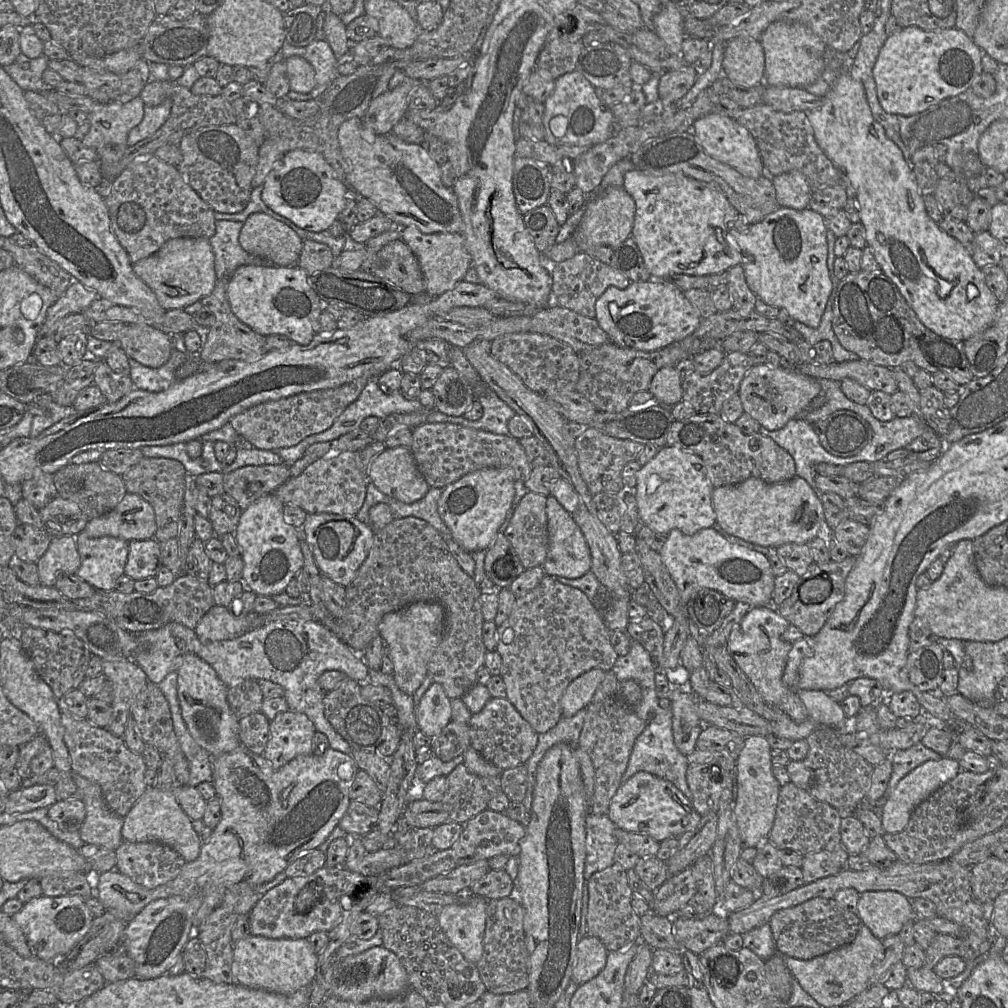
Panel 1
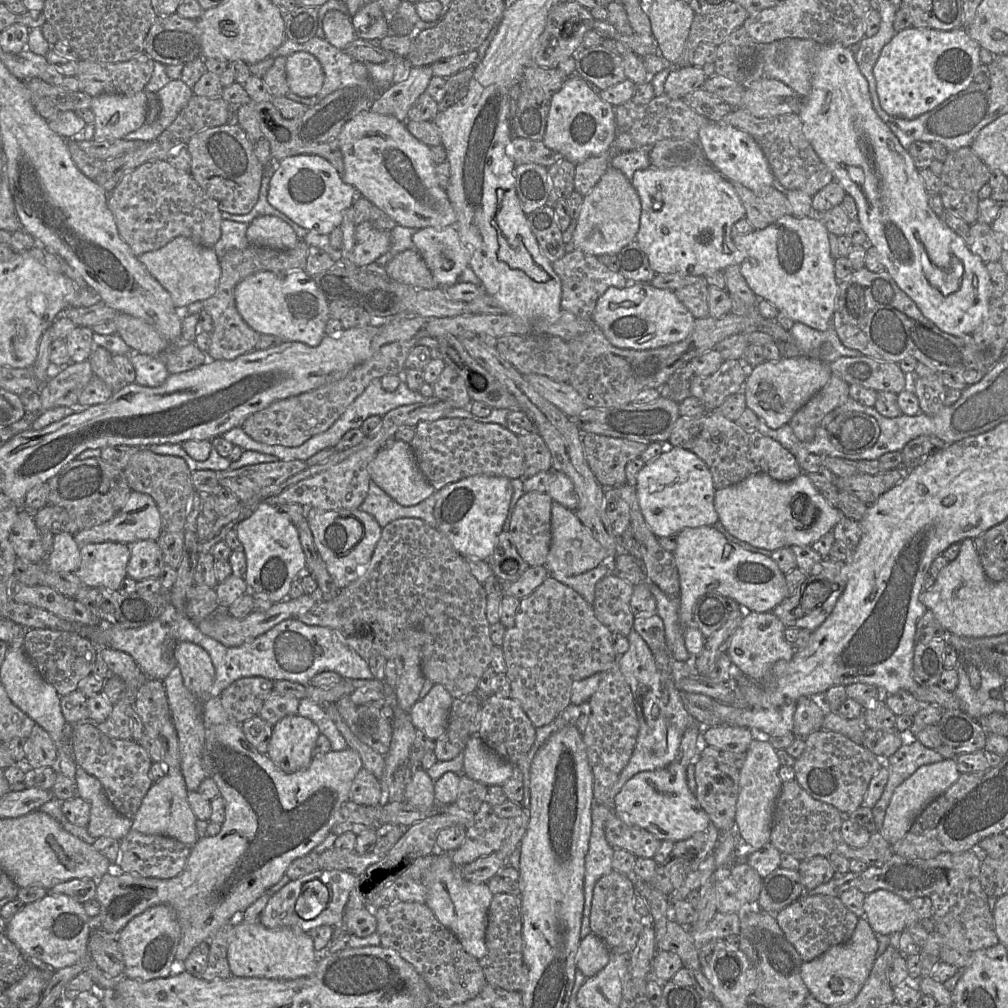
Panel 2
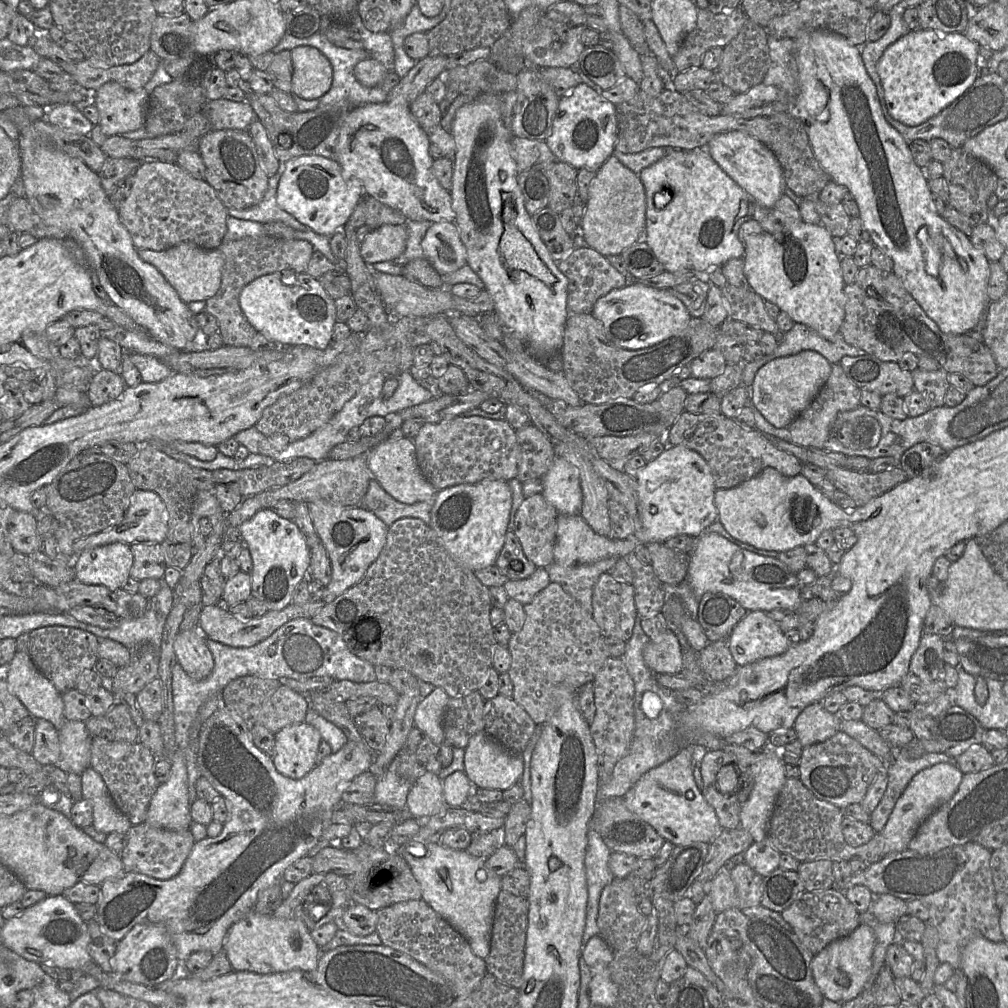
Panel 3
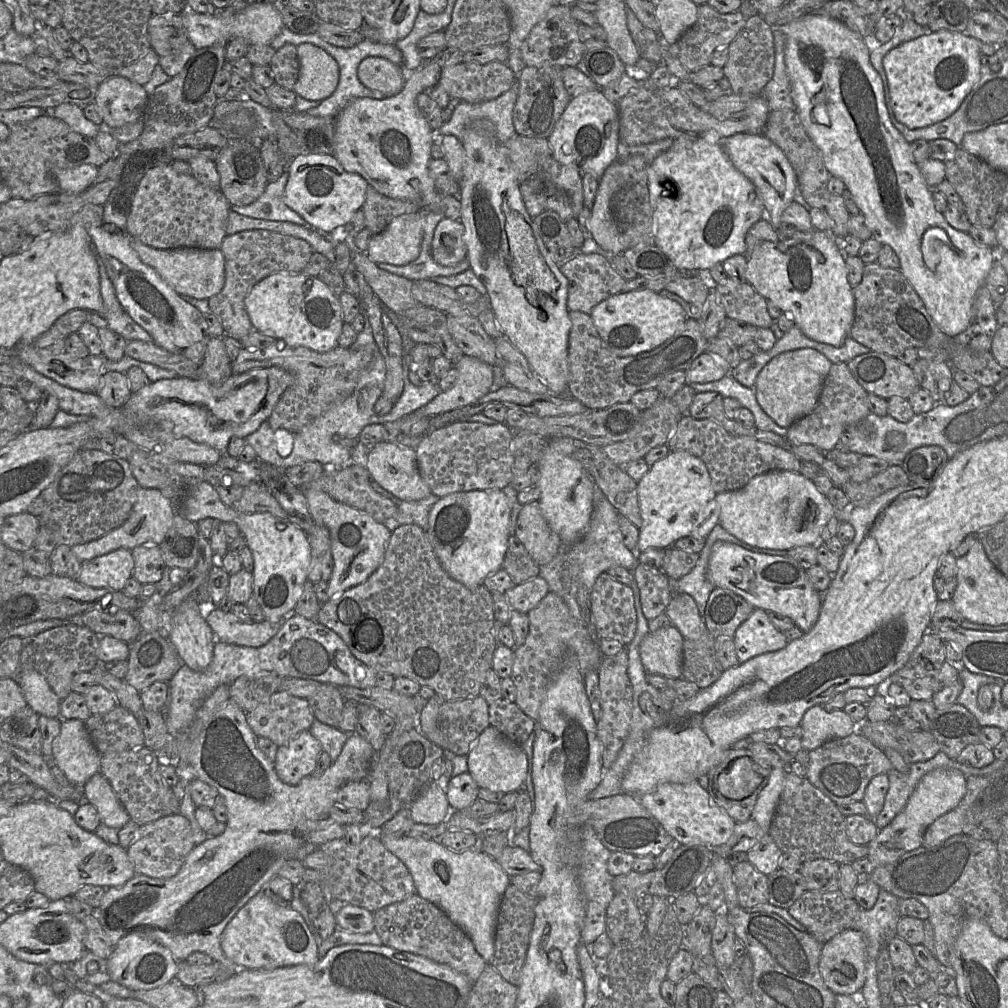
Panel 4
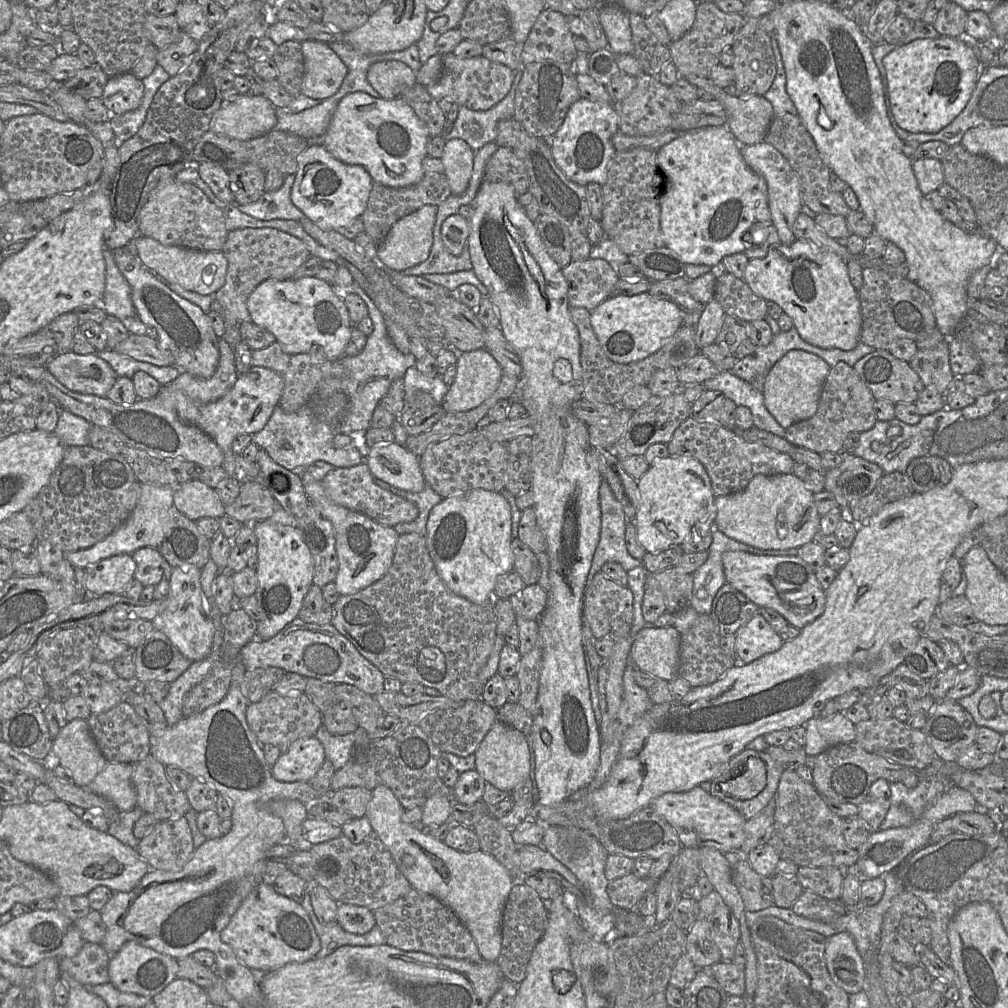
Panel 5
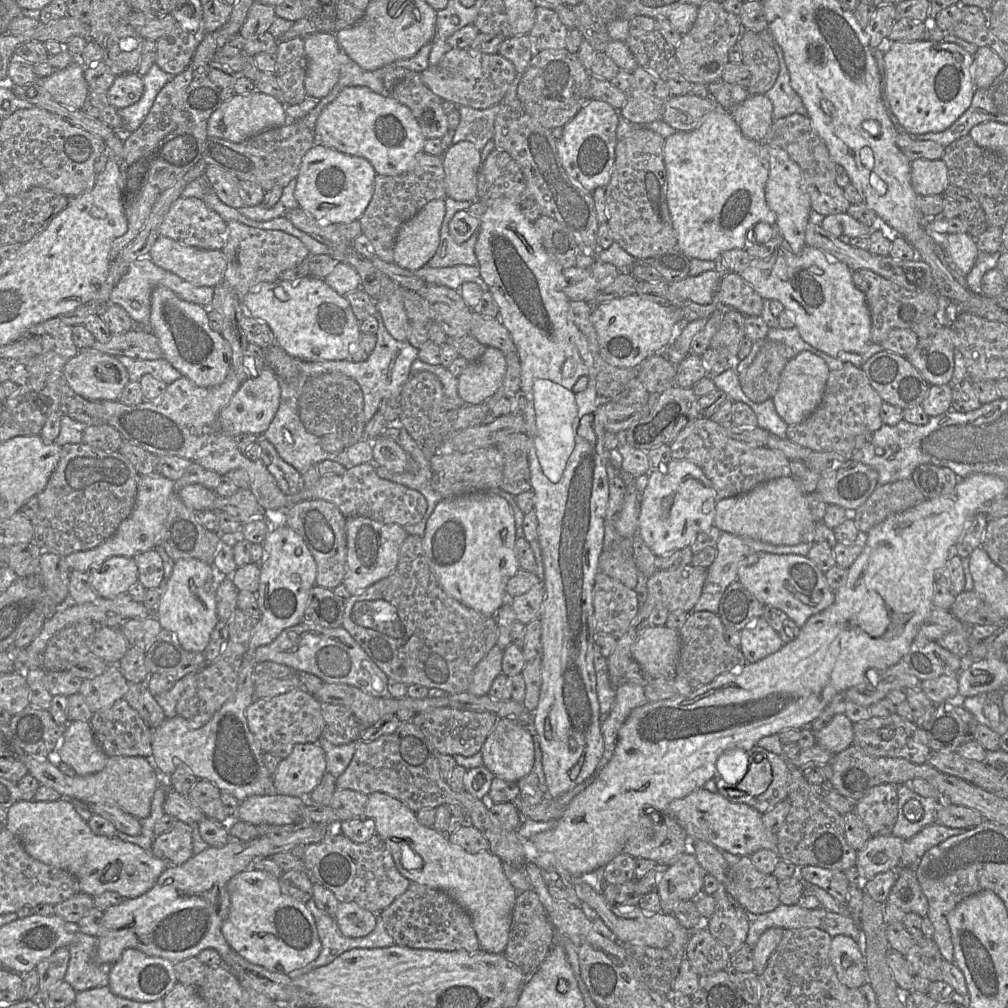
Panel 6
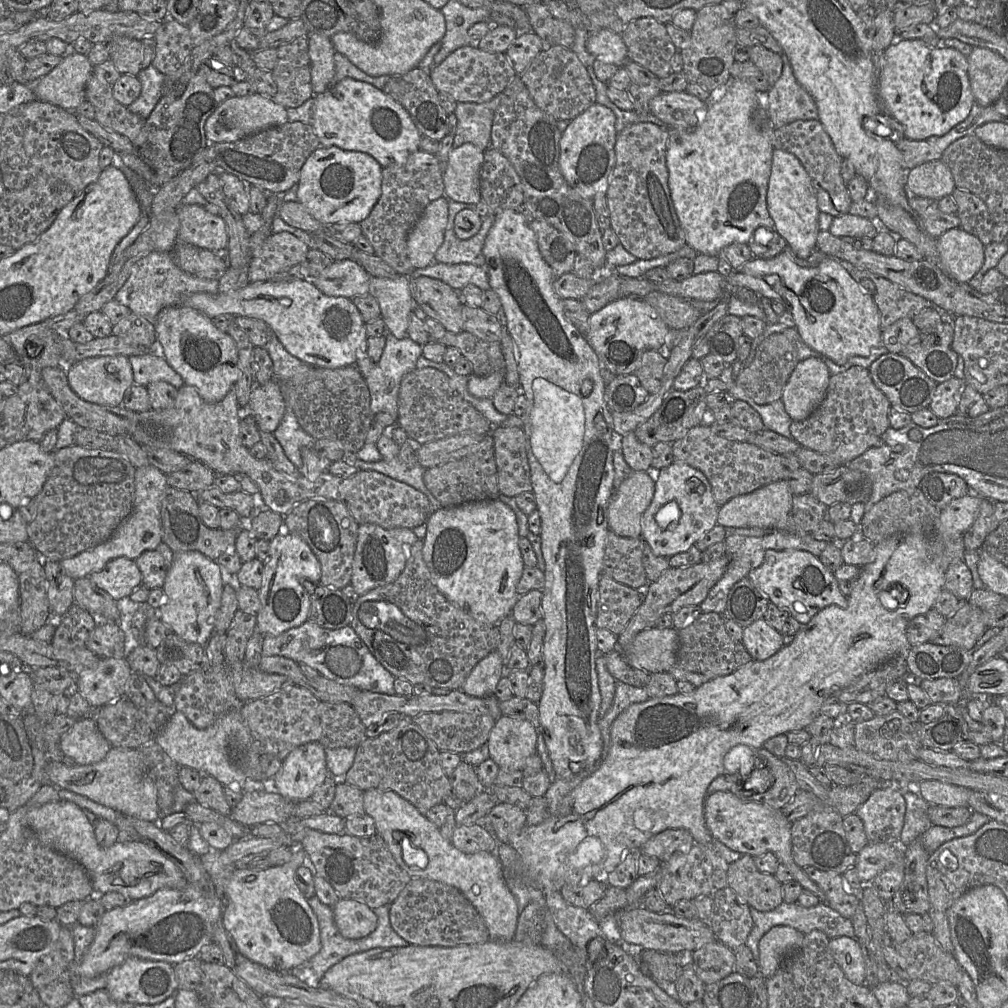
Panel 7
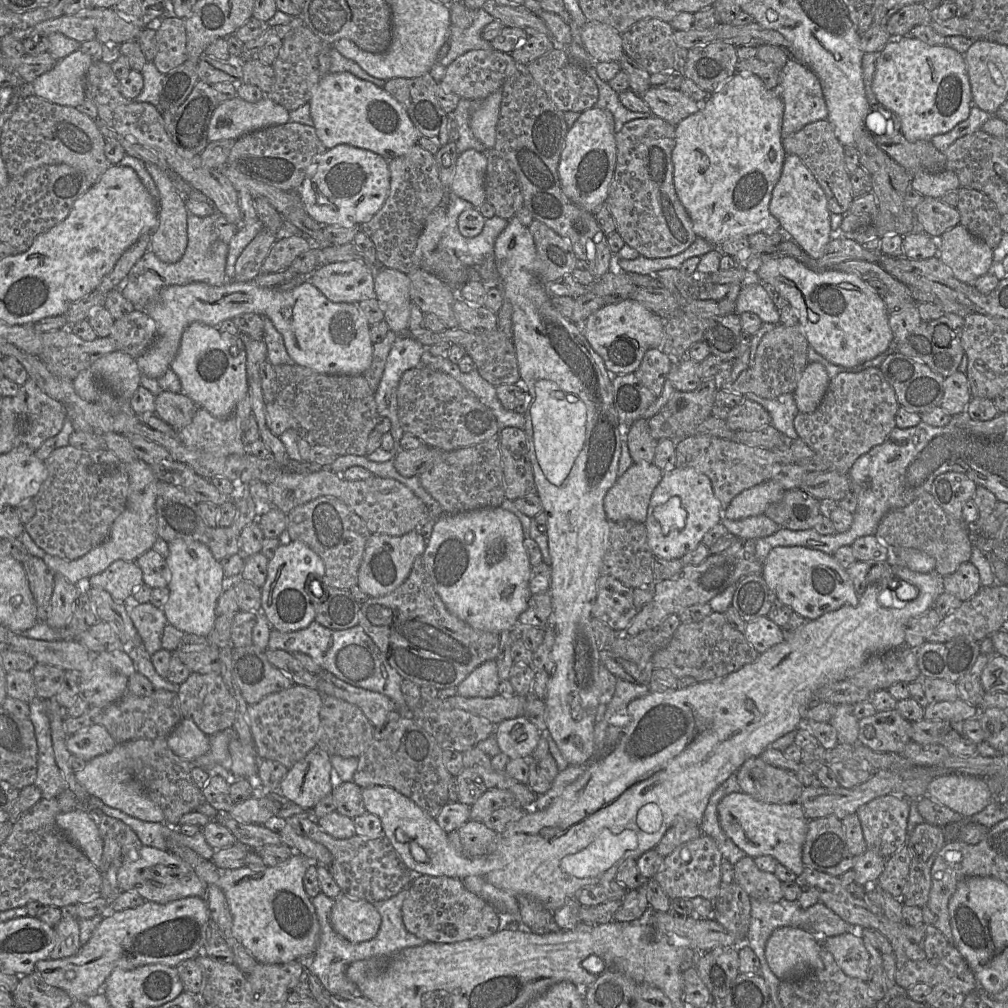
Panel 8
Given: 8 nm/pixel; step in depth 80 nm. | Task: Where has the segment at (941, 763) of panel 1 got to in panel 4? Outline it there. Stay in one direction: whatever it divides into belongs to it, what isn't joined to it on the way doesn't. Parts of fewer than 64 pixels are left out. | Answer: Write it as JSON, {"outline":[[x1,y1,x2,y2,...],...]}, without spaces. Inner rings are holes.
{"outline":[[934,769,925,774,901,812,869,842,867,858,872,868,890,863,922,846,926,829,938,817,954,809,966,794,966,776,958,770]]}

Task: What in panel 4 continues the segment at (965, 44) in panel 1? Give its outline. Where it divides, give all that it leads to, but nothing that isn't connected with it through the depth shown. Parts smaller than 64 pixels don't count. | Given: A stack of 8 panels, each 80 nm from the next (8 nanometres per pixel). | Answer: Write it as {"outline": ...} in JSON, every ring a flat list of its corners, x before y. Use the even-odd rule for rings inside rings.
{"outline":[[940,30,904,42,887,52,883,57,882,65,887,77,891,108,896,120,909,129,919,129,951,116,980,79,980,43,983,42,964,32]]}

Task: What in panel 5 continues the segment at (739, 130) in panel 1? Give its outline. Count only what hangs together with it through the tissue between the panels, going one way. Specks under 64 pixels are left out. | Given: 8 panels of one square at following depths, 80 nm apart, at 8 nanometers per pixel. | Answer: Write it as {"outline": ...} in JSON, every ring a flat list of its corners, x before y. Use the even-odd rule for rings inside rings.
{"outline":[[765,141,754,145,741,146,740,153,746,165,764,178,767,185,771,223,777,229,780,243,791,245,797,240,793,234,792,226,801,212,802,206,800,183,796,173,785,157,775,147]]}

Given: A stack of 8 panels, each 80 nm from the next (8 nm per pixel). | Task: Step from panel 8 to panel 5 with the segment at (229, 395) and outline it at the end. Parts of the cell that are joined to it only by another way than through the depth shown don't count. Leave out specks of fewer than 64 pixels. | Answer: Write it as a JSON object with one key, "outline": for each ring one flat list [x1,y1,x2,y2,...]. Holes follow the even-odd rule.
{"outline":[[126,247,113,251,116,265,131,288,131,299,140,320,148,327,160,348,173,358,173,366,199,378,214,375,219,362,219,337,202,309,173,292,168,284,146,267]]}

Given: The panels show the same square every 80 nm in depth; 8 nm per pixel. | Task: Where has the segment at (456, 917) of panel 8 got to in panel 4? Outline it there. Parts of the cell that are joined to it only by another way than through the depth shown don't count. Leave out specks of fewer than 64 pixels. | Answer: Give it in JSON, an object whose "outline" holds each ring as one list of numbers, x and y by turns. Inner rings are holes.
{"outline":[[415,894,403,901,390,904,373,913,374,929,384,945,399,951,411,952,426,957,440,964,446,964,453,970,463,974,472,984,481,976,487,962,477,952,471,938,458,925,453,923,446,913,435,904]]}

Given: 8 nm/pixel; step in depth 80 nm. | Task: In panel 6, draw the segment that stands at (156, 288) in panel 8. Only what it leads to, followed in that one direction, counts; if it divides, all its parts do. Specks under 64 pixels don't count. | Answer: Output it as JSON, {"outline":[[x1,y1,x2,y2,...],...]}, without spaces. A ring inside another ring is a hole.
{"outline":[[145,257,137,259,130,265,129,271,112,290,109,303,123,307,134,321,134,325,137,324,149,330,151,327,151,294,157,286,167,287,181,299,202,307,210,307,214,294,214,287,193,285,176,274,158,267,149,257]]}

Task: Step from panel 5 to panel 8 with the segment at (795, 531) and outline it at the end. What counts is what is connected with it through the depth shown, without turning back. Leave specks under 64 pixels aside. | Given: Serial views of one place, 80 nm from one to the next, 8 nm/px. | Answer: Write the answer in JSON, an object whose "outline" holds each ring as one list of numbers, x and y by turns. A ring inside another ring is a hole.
{"outline":[[774,478,767,480,735,496,723,511,723,517,730,520,742,520,762,515,770,505,782,499,785,491,787,490,784,490]]}

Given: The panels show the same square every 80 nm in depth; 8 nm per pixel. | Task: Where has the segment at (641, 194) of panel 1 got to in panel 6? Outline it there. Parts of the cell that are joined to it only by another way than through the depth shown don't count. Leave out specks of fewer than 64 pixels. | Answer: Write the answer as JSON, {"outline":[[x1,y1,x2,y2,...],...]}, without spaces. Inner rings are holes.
{"outline":[[717,108,704,117,702,122,691,131,676,131,665,139,663,146,663,159,667,174,667,205,671,216,673,228,677,237,677,248,690,259,700,259,706,261,715,261,723,252,731,249,745,249,747,244,747,235,751,236,752,228,758,223,764,223,769,226,776,224,775,214,768,207,765,200,765,188,769,175,769,163,764,155,764,149,761,142,756,142,746,138,741,133,735,120,730,113,722,108]]}

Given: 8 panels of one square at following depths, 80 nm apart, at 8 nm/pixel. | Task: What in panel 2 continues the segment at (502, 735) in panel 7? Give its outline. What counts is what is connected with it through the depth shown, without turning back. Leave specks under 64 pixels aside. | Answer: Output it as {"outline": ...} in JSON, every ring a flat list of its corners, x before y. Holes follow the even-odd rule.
{"outline":[[478,735,470,737,464,749,463,772,487,786,502,786,513,774,515,765,491,751]]}

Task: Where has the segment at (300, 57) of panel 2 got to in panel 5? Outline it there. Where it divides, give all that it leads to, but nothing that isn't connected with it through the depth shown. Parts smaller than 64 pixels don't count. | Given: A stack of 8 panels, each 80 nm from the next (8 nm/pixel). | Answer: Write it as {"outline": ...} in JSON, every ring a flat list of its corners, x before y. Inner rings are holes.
{"outline":[[301,42,304,57,304,77,301,94,319,100,333,96,340,88,347,67,325,42]]}

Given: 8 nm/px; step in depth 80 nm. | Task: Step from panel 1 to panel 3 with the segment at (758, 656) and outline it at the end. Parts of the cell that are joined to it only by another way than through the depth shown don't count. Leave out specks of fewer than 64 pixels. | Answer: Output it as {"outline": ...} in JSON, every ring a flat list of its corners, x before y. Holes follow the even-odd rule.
{"outline":[[747,611,732,629,728,647,738,667,784,653,791,643,767,612],[821,702,806,706,797,716,793,729,804,747,824,742,840,731,838,713,828,712]]}

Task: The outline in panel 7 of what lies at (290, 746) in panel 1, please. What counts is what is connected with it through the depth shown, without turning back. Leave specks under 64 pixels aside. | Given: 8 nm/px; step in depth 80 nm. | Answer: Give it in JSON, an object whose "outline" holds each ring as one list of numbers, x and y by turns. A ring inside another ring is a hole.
{"outline":[[311,742,295,748,285,758,270,786,288,800,309,800,327,776,325,748]]}

